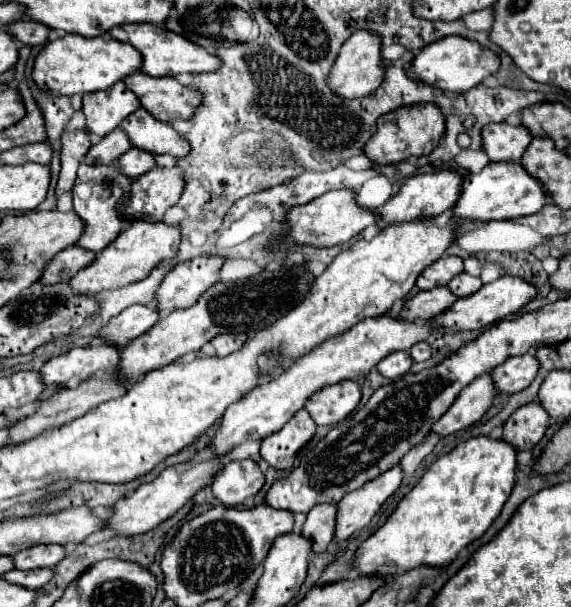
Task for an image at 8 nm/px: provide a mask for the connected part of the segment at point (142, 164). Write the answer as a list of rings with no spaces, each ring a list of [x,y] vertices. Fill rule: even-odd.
[[[130,148],[126,154],[122,154],[118,158],[118,166],[120,170],[128,176],[128,178],[138,178],[144,172],[156,168],[156,158],[154,154],[148,154],[146,150],[140,148]]]

